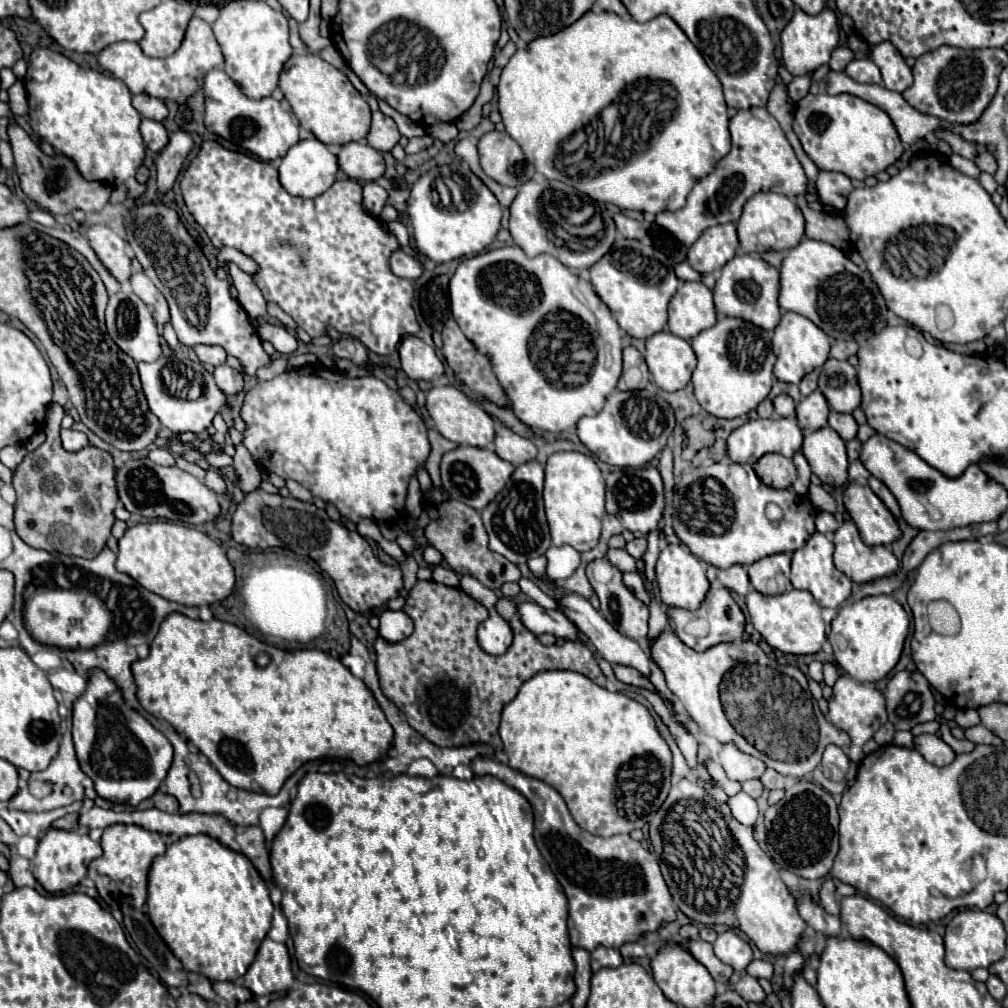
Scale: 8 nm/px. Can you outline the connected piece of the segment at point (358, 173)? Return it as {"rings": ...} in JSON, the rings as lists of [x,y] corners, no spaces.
{"rings":[[[349,142],[341,148],[339,156],[341,170],[355,180],[375,182],[385,174],[385,160],[381,152],[371,148],[367,142]]]}

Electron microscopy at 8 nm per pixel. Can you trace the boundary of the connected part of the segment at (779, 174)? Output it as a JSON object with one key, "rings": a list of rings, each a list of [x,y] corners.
{"rings":[[[765,108],[739,110],[729,120],[729,132],[733,138],[729,154],[715,164],[715,170],[711,174],[693,186],[685,208],[677,212],[657,214],[657,224],[671,232],[685,246],[693,246],[699,234],[711,226],[737,222],[745,202],[757,192],[777,192],[787,198],[807,194],[809,178],[797,160],[789,140],[785,138],[779,122]]]}

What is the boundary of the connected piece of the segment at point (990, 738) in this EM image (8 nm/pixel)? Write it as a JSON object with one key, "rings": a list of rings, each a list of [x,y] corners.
{"rings":[[[977,724],[977,726],[973,726],[973,728],[967,728],[967,730],[965,730],[965,738],[971,740],[973,744],[1001,746],[1001,740],[999,740],[995,734],[991,734],[991,732],[989,732],[985,726],[981,726],[981,724]]]}

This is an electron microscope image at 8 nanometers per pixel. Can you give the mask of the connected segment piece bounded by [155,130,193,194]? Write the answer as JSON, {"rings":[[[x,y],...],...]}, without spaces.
{"rings":[[[177,130],[173,134],[169,134],[169,144],[161,150],[159,158],[157,158],[157,190],[159,194],[167,194],[175,180],[177,180],[177,174],[189,154],[193,146],[193,140],[189,134]]]}

